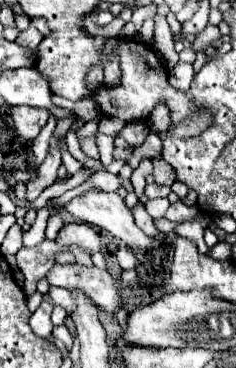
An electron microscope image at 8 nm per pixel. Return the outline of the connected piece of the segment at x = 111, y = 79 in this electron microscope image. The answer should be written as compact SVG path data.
M113 58L107 62L104 68L104 83L107 86L115 86L119 84L121 79L121 69L119 66L119 60Z

